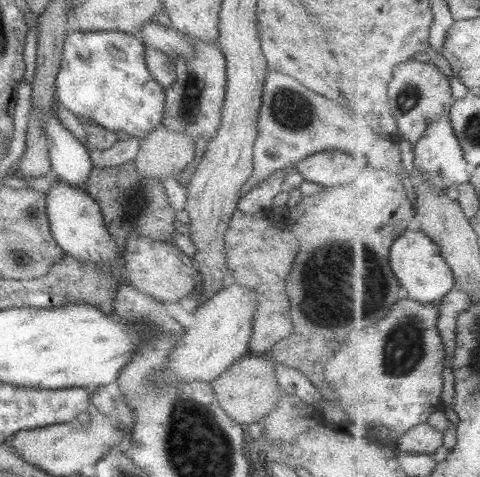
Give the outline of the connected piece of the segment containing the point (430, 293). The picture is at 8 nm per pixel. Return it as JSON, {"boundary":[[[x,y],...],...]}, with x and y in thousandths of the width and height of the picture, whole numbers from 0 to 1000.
{"boundary":[[[863,470],[825,501],[815,524],[813,549],[825,583],[835,589],[835,602],[848,608],[850,625],[856,629],[883,637],[919,631],[950,595],[946,570],[927,547],[917,518],[906,503],[867,480]]]}

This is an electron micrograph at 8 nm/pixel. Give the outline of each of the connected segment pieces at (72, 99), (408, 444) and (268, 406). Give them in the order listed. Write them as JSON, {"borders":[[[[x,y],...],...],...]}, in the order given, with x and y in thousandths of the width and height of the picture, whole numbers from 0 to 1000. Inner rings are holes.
{"borders":[[[[200,65],[138,71],[131,82],[127,130],[115,153],[115,205],[167,256],[190,254],[231,277],[256,273],[269,287],[296,291],[329,266],[344,226],[340,182],[327,176],[302,138],[302,99],[288,78],[250,65]]],[[[881,887],[821,925],[831,948],[867,954],[904,954],[923,935],[923,906],[898,889]]],[[[556,742],[502,748],[440,805],[460,860],[504,893],[544,883],[560,862],[573,857],[588,828],[588,818],[573,799],[569,757]]]]}

